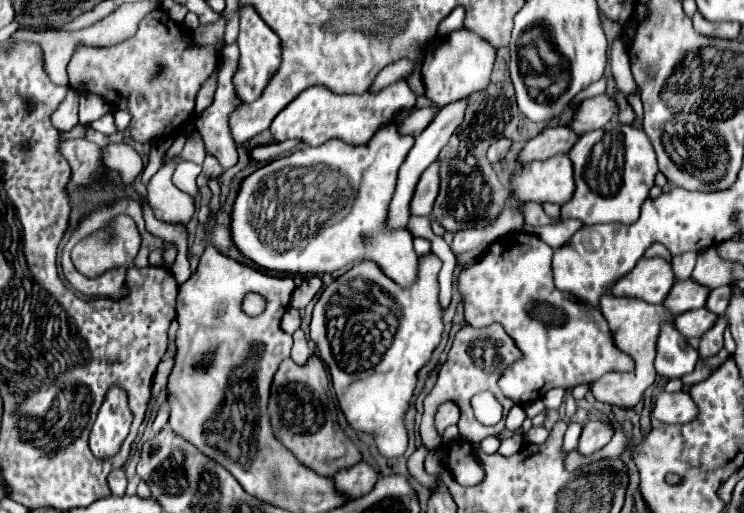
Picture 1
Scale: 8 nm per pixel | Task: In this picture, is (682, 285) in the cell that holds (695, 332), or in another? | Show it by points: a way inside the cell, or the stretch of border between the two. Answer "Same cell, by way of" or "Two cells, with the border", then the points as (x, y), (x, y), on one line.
Two cells, with the border (676, 315), (681, 315), (685, 312), (690, 312), (691, 310), (698, 310), (699, 308), (706, 307)

